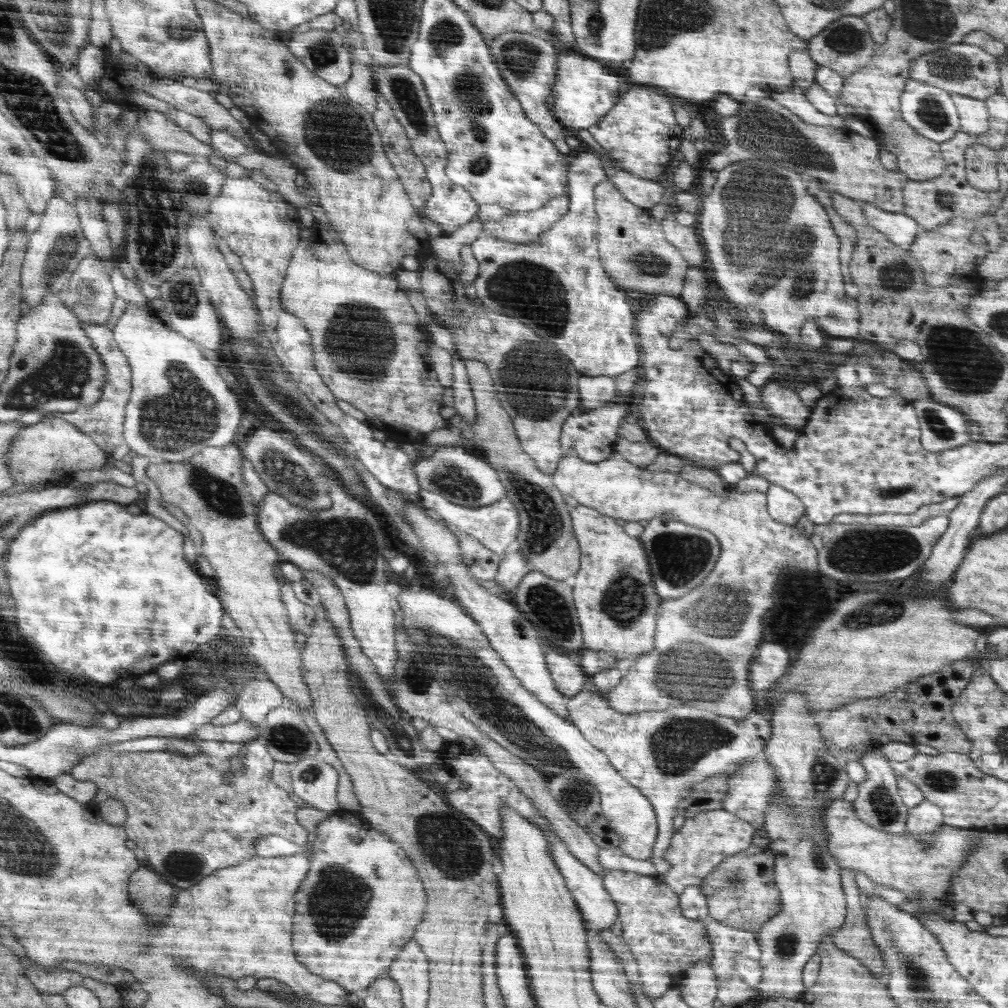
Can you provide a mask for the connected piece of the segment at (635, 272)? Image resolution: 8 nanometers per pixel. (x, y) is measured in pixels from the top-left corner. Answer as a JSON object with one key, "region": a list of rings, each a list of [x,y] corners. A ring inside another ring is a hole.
{"region":[[[610,181],[597,185],[598,216],[602,216],[602,264],[606,264],[606,272],[614,276],[614,280],[617,280],[618,286],[622,286],[624,291],[638,290],[644,297],[657,294],[680,297],[690,265],[682,258],[680,250],[666,240],[661,223],[650,217],[649,209],[640,208],[626,200]]]}

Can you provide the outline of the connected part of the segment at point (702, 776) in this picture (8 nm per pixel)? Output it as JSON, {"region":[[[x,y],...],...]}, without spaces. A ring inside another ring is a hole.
{"region":[[[582,690],[576,696],[569,697],[567,711],[569,721],[577,725],[585,735],[585,739],[605,752],[610,764],[614,765],[614,768],[617,768],[631,785],[641,789],[641,792],[652,802],[657,814],[658,828],[657,841],[654,844],[650,862],[659,876],[670,871],[670,864],[665,859],[665,854],[672,848],[673,836],[676,834],[673,824],[674,812],[680,802],[686,799],[690,790],[694,789],[698,783],[719,772],[725,772],[729,766],[760,755],[772,736],[772,721],[761,710],[751,712],[744,720],[734,720],[720,716],[716,712],[698,709],[693,704],[681,702],[677,706],[670,706],[664,710],[624,713],[612,707],[609,697]]]}

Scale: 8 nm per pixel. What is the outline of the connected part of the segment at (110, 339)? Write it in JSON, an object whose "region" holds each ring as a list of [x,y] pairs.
{"region":[[[83,322],[86,333],[90,339],[97,345],[98,353],[105,358],[106,369],[109,372],[108,384],[105,388],[105,398],[101,403],[93,407],[80,407],[71,413],[52,413],[51,416],[63,418],[72,424],[75,424],[80,430],[89,434],[102,448],[109,453],[109,457],[114,460],[121,460],[132,452],[130,444],[124,438],[124,422],[127,419],[127,408],[133,397],[133,365],[129,362],[129,357],[122,351],[121,344],[112,329],[106,324],[86,324]]]}

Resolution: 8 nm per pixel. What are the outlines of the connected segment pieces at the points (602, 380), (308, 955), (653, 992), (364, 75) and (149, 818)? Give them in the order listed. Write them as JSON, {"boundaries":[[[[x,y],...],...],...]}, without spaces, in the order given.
{"boundaries":[[[[581,375],[582,411],[594,410],[619,399],[614,377],[589,377]]],[[[333,812],[322,821],[316,831],[316,838],[308,846],[310,872],[300,884],[294,916],[294,934],[292,946],[295,957],[312,973],[336,981],[348,993],[362,993],[374,980],[388,971],[398,950],[412,940],[416,924],[424,916],[427,903],[426,891],[418,877],[416,867],[400,845],[389,834],[374,829],[359,816],[338,816]]],[[[604,870],[605,885],[610,896],[618,904],[619,919],[622,924],[621,939],[628,946],[630,953],[636,959],[640,978],[642,978],[643,992],[648,998],[660,998],[671,987],[679,986],[685,972],[691,964],[711,957],[713,944],[706,935],[708,922],[690,920],[681,912],[680,894],[673,891],[659,876],[643,876],[636,872]]],[[[356,59],[352,64],[352,69],[351,78],[342,85],[343,91],[351,101],[357,102],[372,115],[377,111],[377,99],[379,98],[379,90],[372,77],[372,70]]],[[[258,738],[249,743],[243,766],[234,773],[231,785],[222,781],[222,775],[232,768],[233,758],[238,756],[240,750],[240,743],[218,740],[208,743],[208,740],[205,740],[200,744],[204,754],[184,754],[176,749],[127,753],[102,751],[76,765],[72,772],[76,778],[87,778],[99,786],[94,804],[101,805],[111,797],[128,806],[128,836],[138,847],[143,850],[146,848],[148,859],[155,871],[182,890],[200,884],[204,878],[213,876],[218,870],[238,866],[240,862],[250,860],[257,855],[254,844],[262,837],[275,835],[298,846],[308,843],[309,830],[302,828],[302,824],[297,820],[297,812],[301,806],[290,799],[286,789],[274,782],[272,772],[276,761],[269,753],[268,744],[264,740]]]]}

